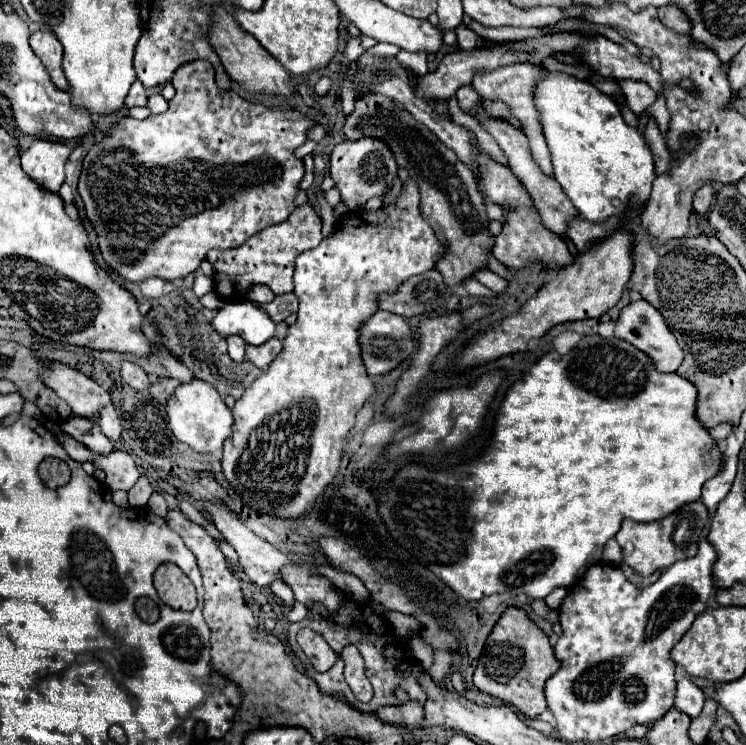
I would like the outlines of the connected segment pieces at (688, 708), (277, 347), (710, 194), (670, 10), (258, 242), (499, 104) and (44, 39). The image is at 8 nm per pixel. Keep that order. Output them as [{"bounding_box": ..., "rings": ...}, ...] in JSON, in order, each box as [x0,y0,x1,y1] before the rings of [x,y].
[{"bounding_box":[674,678,704,718],"rings":[[[682,678],[678,680],[678,690],[676,690],[676,700],[674,700],[674,706],[688,714],[690,718],[696,718],[700,712],[702,712],[702,706],[704,706],[704,694],[700,688],[696,688],[692,684],[690,678]]]},{"bounding_box":[246,338,282,370],"rings":[[[270,338],[268,342],[264,342],[262,346],[246,346],[246,358],[260,370],[266,370],[270,366],[270,362],[280,354],[282,350],[282,342],[278,338]]]},{"bounding_box":[694,182,714,214],"rings":[[[712,182],[704,184],[696,194],[694,194],[694,210],[698,214],[706,214],[714,202],[714,188]]]},{"bounding_box":[658,4,692,34],"rings":[[[668,4],[668,6],[658,8],[658,18],[664,26],[668,26],[680,34],[690,34],[690,30],[692,30],[692,24],[688,22],[690,18],[676,4]]]},{"bounding_box":[208,204,322,302],"rings":[[[304,204],[300,208],[294,208],[294,212],[288,216],[288,220],[284,220],[282,224],[270,226],[262,232],[258,232],[256,236],[252,236],[248,240],[248,244],[242,244],[234,250],[226,250],[226,252],[218,252],[212,250],[208,252],[208,262],[214,268],[214,288],[218,298],[222,298],[224,302],[230,302],[232,296],[246,296],[246,292],[256,286],[256,284],[264,284],[268,286],[274,294],[286,294],[294,290],[294,282],[292,282],[292,274],[294,274],[294,260],[300,252],[316,248],[322,242],[322,222],[316,208],[312,208],[310,204]]]},{"bounding_box":[480,98,522,128],"rings":[[[480,98],[480,104],[482,104],[482,110],[490,116],[490,118],[498,118],[498,120],[504,120],[508,122],[510,126],[514,128],[522,128],[520,120],[516,120],[510,112],[510,106],[502,100],[488,100],[488,98]]]},{"bounding_box":[30,30,68,92],"rings":[[[38,30],[30,36],[30,48],[42,60],[54,84],[60,90],[68,92],[68,80],[64,80],[62,72],[62,44],[56,40],[56,36],[52,36],[48,30]]]}]

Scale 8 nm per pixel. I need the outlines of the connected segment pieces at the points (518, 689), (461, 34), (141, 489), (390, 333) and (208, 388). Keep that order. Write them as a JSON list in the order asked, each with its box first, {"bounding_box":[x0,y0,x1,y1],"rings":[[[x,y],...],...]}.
[{"bounding_box":[472,606,560,718],"rings":[[[510,606],[488,636],[472,682],[480,692],[500,698],[526,718],[538,718],[546,710],[544,684],[558,670],[558,666],[560,662],[554,656],[548,636],[526,616],[524,610]]]},{"bounding_box":[455,23,483,50],"rings":[[[463,23],[455,29],[455,33],[457,35],[457,43],[463,50],[479,48],[483,44],[483,39]]]},{"bounding_box":[128,476,154,508],"rings":[[[140,476],[138,482],[132,486],[132,490],[128,492],[130,506],[134,506],[134,508],[144,508],[152,492],[154,492],[154,488],[152,488],[152,484],[148,482],[148,478],[146,478],[146,476]]]},{"bounding_box":[360,310,416,378],"rings":[[[378,310],[374,316],[370,316],[364,322],[360,330],[360,348],[362,348],[364,366],[368,374],[374,378],[380,374],[388,374],[390,370],[398,368],[402,362],[406,362],[416,352],[416,336],[406,318],[386,310]]]},{"bounding_box":[166,378,232,454],"rings":[[[192,378],[190,382],[180,384],[172,396],[166,402],[166,414],[168,414],[168,426],[176,440],[188,444],[196,452],[212,454],[222,448],[224,440],[232,432],[232,414],[216,388],[204,380]]]}]

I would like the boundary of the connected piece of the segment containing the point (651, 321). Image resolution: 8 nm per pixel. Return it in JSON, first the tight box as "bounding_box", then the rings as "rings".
{"bounding_box":[616,300,684,372],"rings":[[[636,300],[620,312],[620,318],[616,322],[616,336],[630,342],[638,350],[642,350],[646,356],[650,356],[658,372],[676,372],[676,368],[684,360],[684,352],[676,344],[676,338],[672,336],[668,326],[664,324],[664,318],[646,300]]]}

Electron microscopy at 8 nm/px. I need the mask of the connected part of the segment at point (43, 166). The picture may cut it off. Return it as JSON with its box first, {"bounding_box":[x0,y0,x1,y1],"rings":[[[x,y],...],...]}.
{"bounding_box":[22,140,72,194],"rings":[[[34,140],[22,154],[22,170],[40,188],[56,194],[64,184],[64,164],[70,152],[72,148],[62,142]]]}

